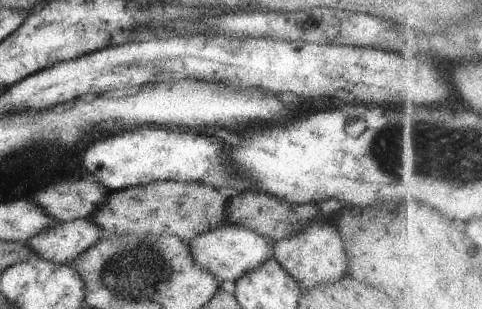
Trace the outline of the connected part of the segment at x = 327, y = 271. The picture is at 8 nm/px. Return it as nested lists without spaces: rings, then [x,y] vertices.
[[[332,219],[323,221],[312,220],[308,226],[290,238],[274,240],[272,244],[273,257],[280,262],[282,268],[297,280],[305,289],[314,288],[316,284],[338,282],[348,274],[348,258],[342,246],[342,238],[338,236],[337,227]]]

